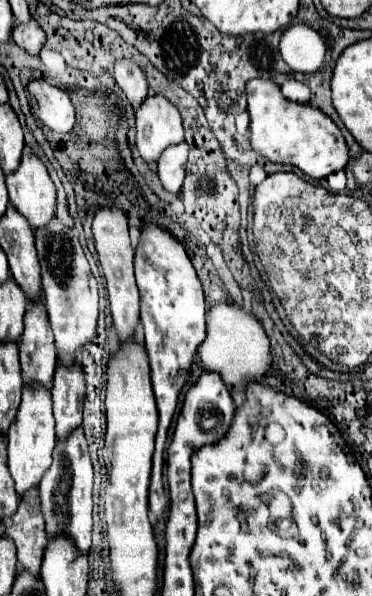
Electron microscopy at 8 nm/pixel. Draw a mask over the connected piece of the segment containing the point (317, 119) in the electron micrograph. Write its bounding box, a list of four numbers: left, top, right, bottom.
[246,79,350,179]

